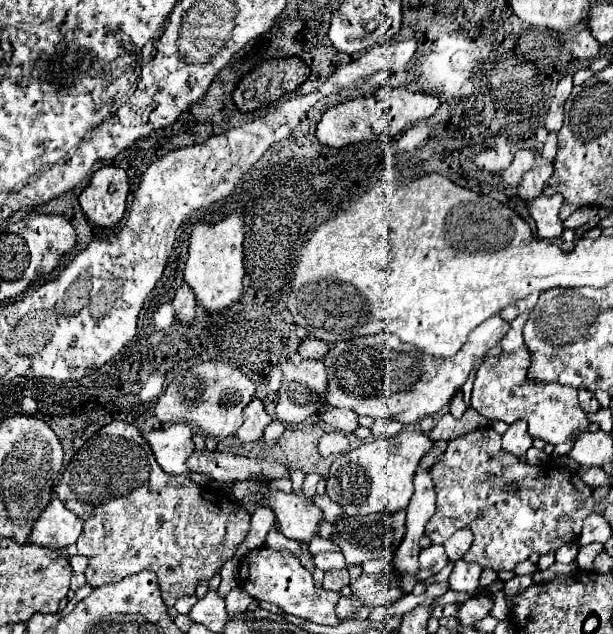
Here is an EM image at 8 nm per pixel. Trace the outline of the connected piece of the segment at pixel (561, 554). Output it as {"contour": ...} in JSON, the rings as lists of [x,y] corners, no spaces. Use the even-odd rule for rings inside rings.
{"contour":[[[578,540],[563,545],[555,552],[556,562],[568,564],[576,559],[579,552],[579,542]],[[572,546],[572,547],[571,547]]]}

